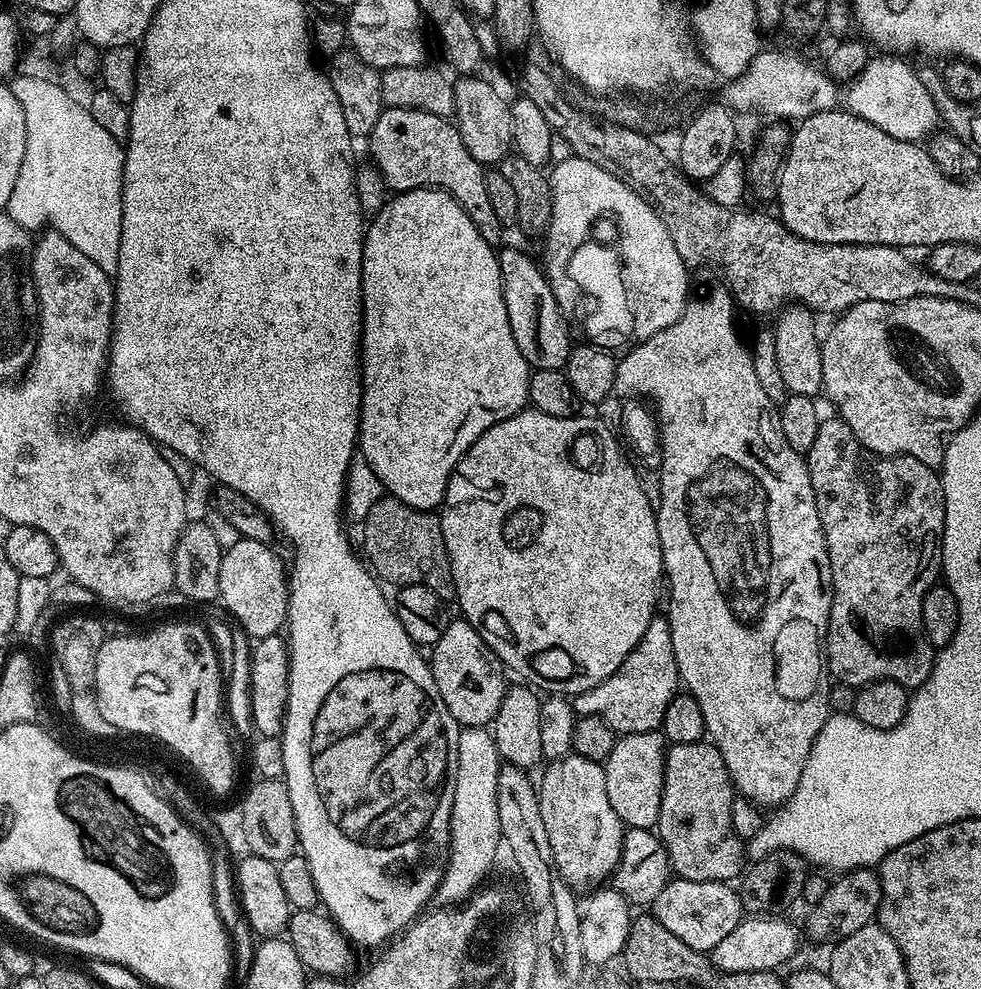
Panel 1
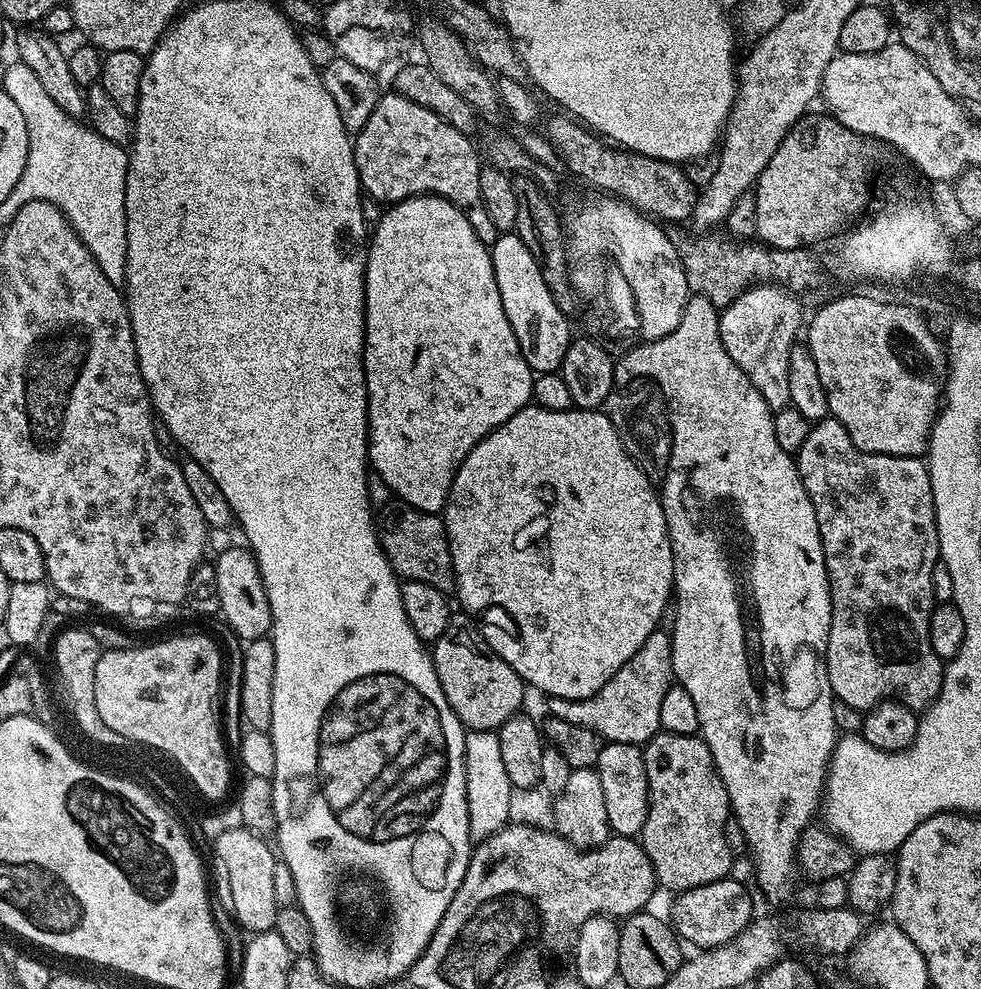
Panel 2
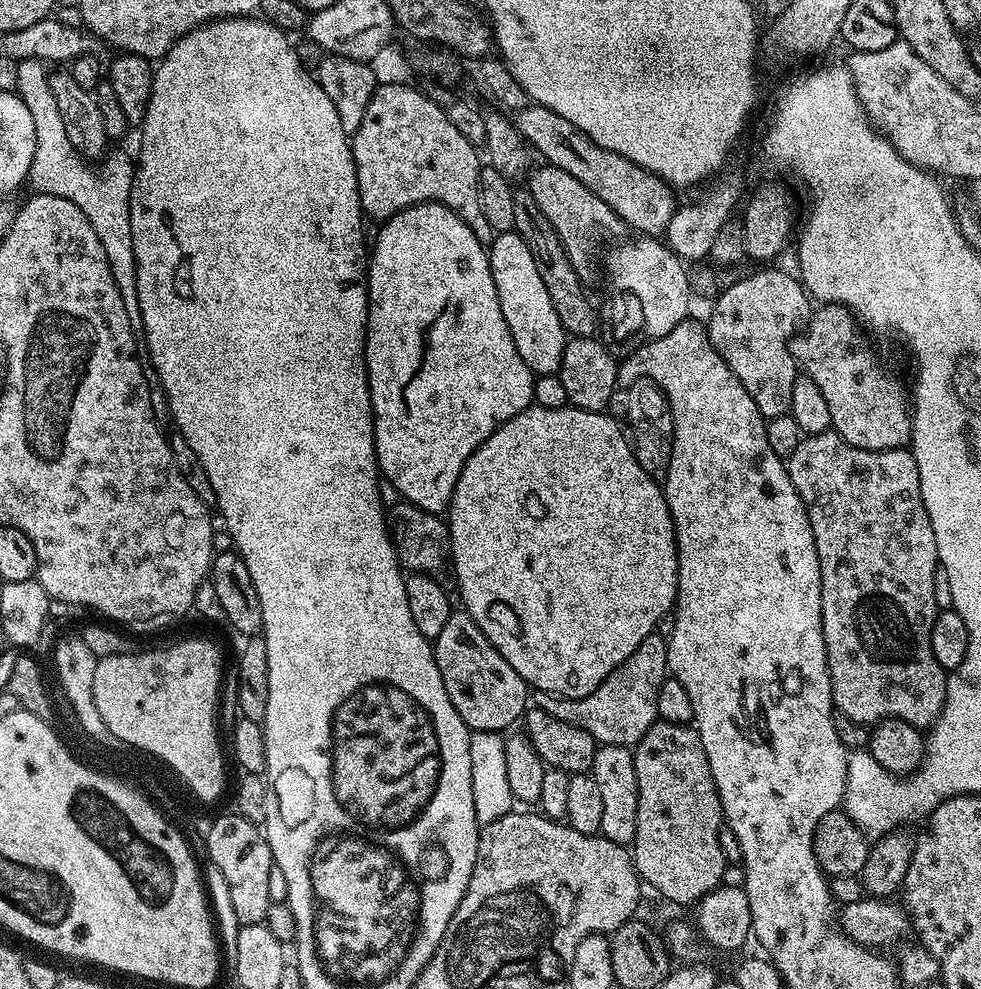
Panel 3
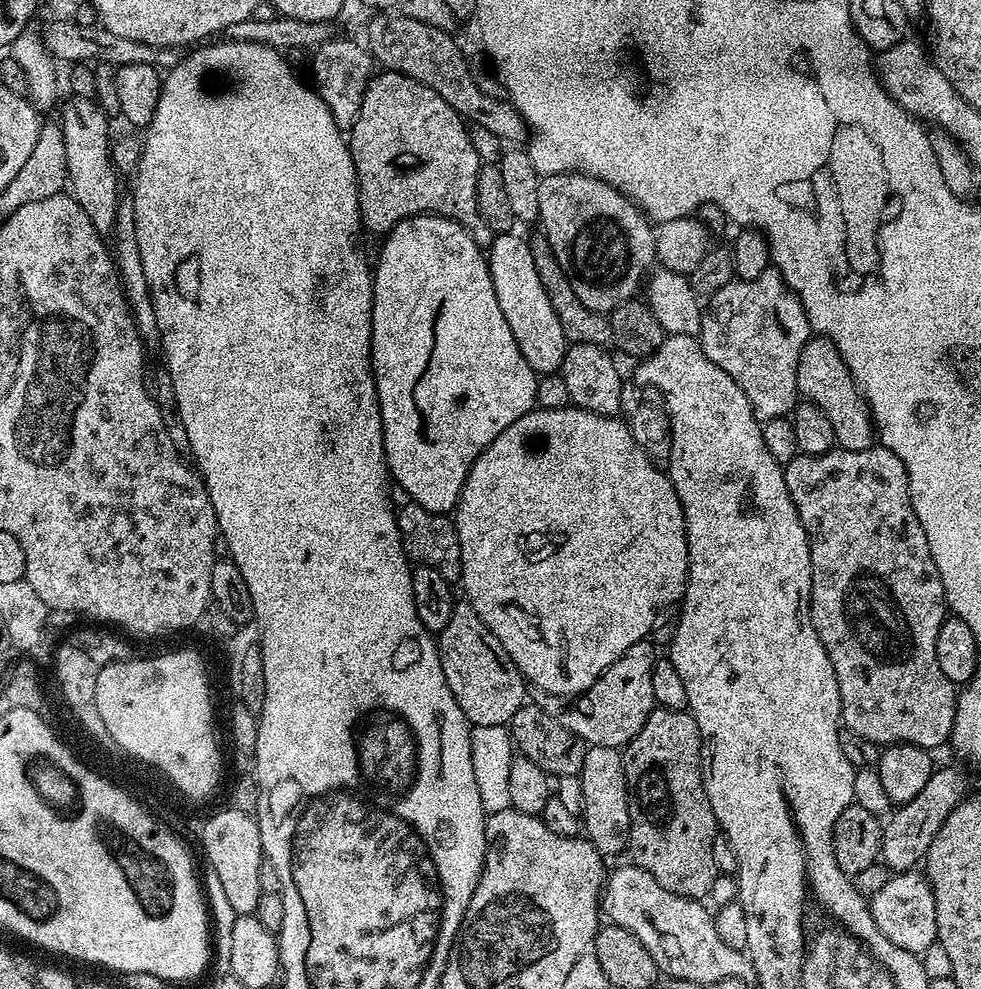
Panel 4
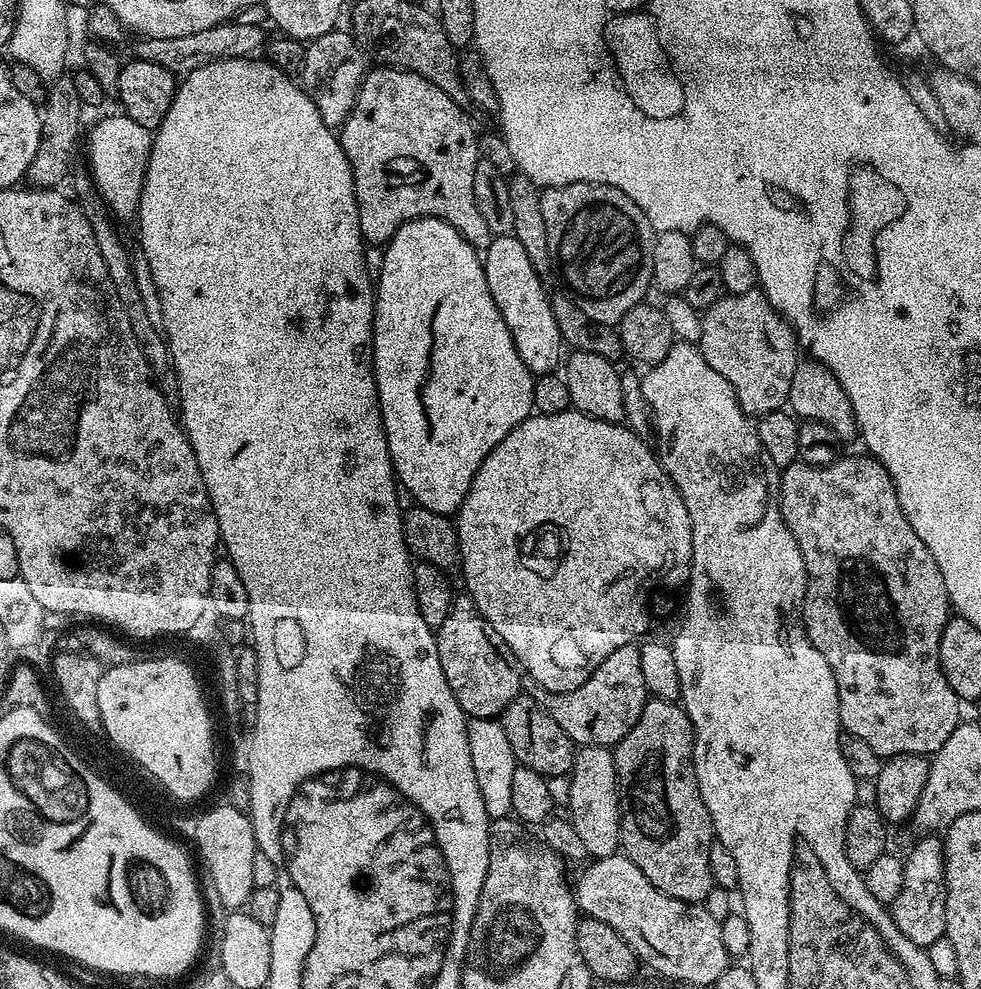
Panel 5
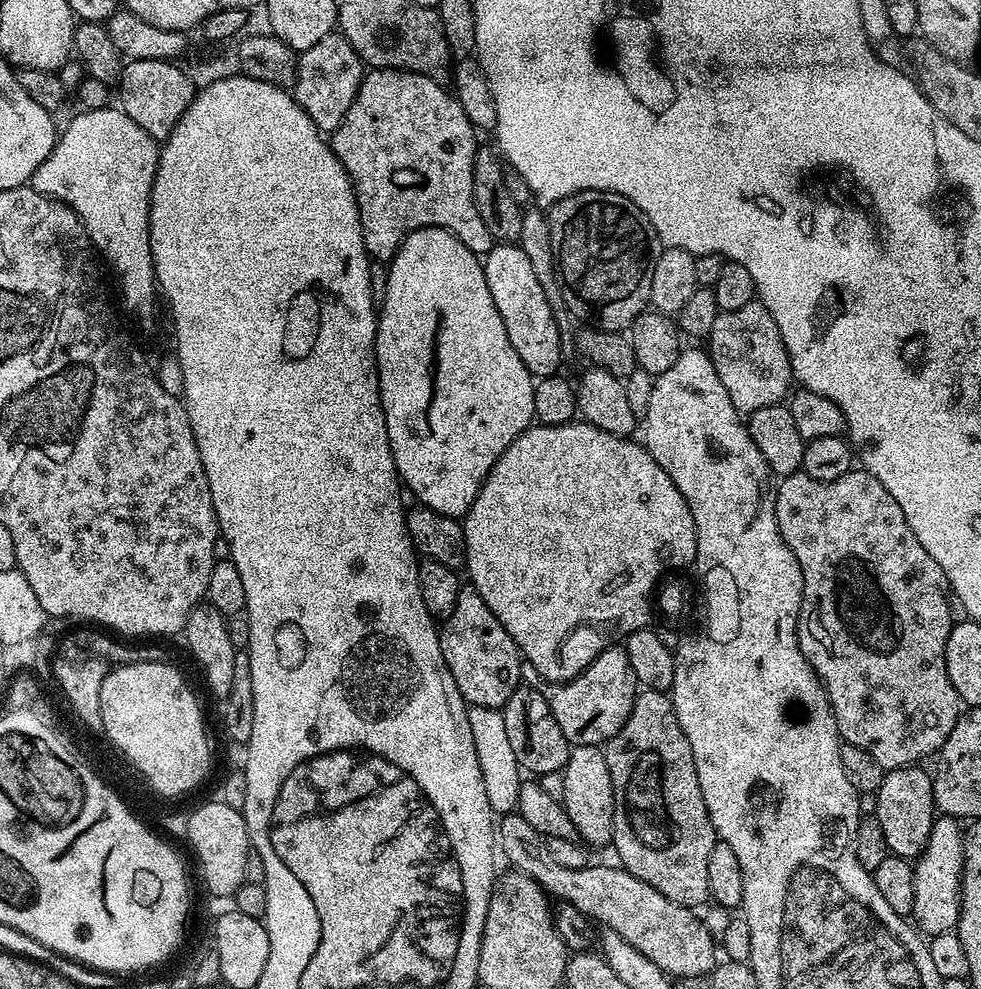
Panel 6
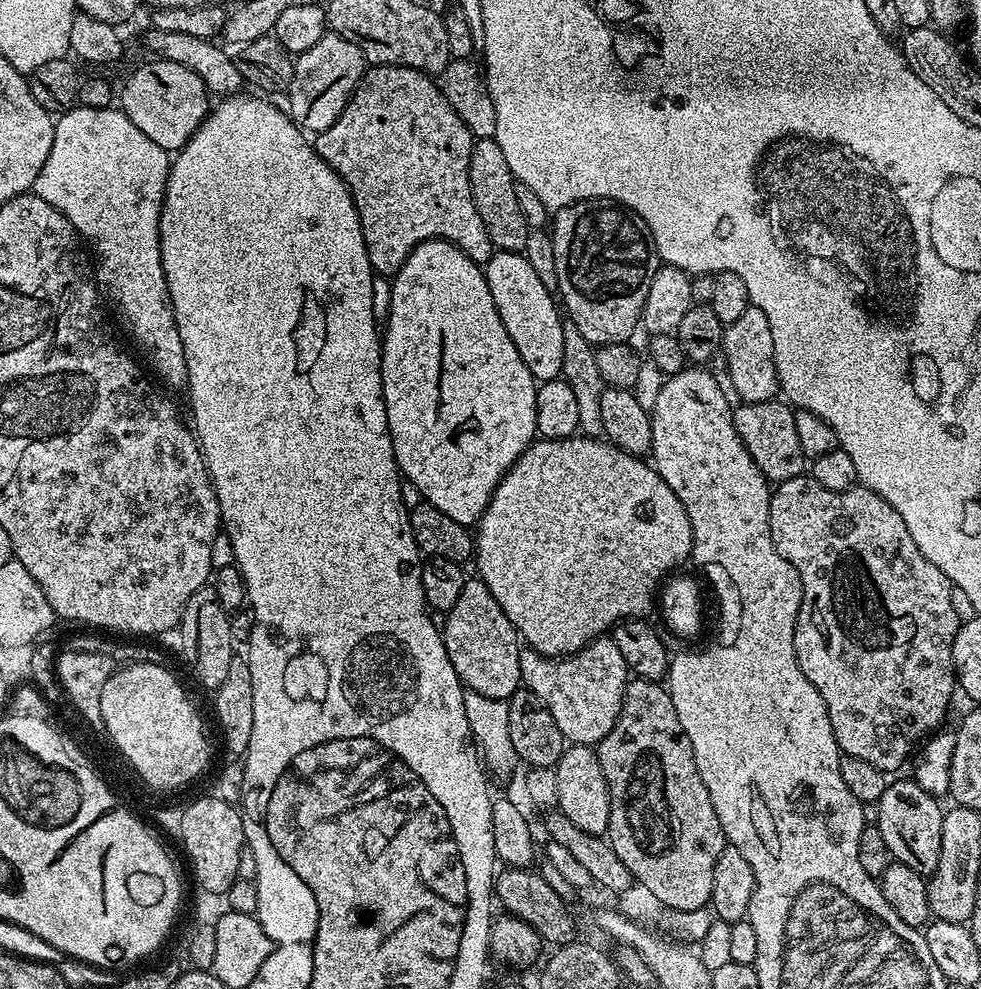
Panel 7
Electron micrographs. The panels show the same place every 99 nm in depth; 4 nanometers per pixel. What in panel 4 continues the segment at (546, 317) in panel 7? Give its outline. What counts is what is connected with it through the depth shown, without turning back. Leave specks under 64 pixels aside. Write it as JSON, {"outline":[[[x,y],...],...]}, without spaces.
{"outline":[[[515,231],[497,235],[492,247],[487,249],[494,294],[498,294],[498,306],[506,314],[506,323],[510,325],[510,334],[514,334],[514,342],[518,342],[518,350],[522,350],[522,358],[538,374],[556,374],[570,345],[564,337],[562,322],[558,322],[558,314],[554,314],[554,306],[550,306],[550,298],[546,298],[546,290],[542,290],[542,278],[538,278],[538,266],[534,266],[533,245],[516,235]]]}

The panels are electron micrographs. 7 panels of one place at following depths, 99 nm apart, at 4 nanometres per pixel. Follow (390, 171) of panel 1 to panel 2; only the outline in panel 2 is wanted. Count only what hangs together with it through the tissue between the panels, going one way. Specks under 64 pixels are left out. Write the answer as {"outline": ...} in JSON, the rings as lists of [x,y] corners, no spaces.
{"outline":[[[395,90],[385,91],[378,106],[374,106],[374,114],[370,114],[366,126],[362,126],[362,130],[354,136],[352,153],[360,175],[361,189],[371,199],[379,200],[384,206],[397,204],[399,200],[409,200],[412,196],[440,196],[458,206],[458,210],[466,214],[466,222],[474,226],[474,234],[478,234],[480,241],[490,246],[501,232],[494,226],[494,221],[491,220],[490,213],[486,211],[486,206],[482,202],[482,190],[478,187],[482,160],[476,157],[476,148],[468,139],[465,133],[459,132],[425,106],[418,106],[418,103]]]}

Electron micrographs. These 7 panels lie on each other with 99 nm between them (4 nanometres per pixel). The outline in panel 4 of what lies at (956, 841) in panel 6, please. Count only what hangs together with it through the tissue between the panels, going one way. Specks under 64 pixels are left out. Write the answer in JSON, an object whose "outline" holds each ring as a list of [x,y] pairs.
{"outline":[[[909,870],[889,875],[886,886],[871,896],[867,905],[874,926],[894,946],[913,954],[922,954],[930,945],[937,943],[932,889],[919,871]]]}

